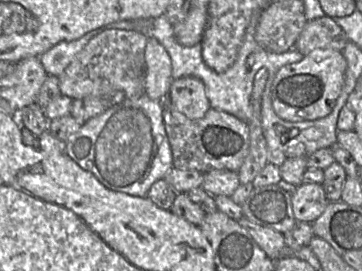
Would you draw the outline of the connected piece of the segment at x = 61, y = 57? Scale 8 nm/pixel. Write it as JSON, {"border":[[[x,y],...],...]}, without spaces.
{"border":[[[103,28],[92,30],[82,37],[72,41],[62,41],[38,58],[48,75],[59,76],[70,64],[72,59],[84,48],[89,40]]]}

